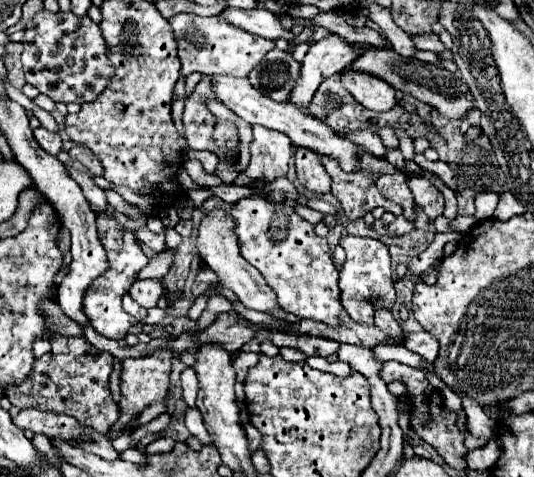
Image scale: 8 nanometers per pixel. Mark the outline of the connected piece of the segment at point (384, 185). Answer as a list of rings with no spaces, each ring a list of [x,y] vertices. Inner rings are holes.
[[[392,174],[392,176],[382,176],[376,182],[380,194],[390,200],[390,202],[398,202],[404,208],[404,216],[406,218],[414,218],[414,204],[412,198],[408,194],[408,186],[404,184],[404,176],[402,174]]]

